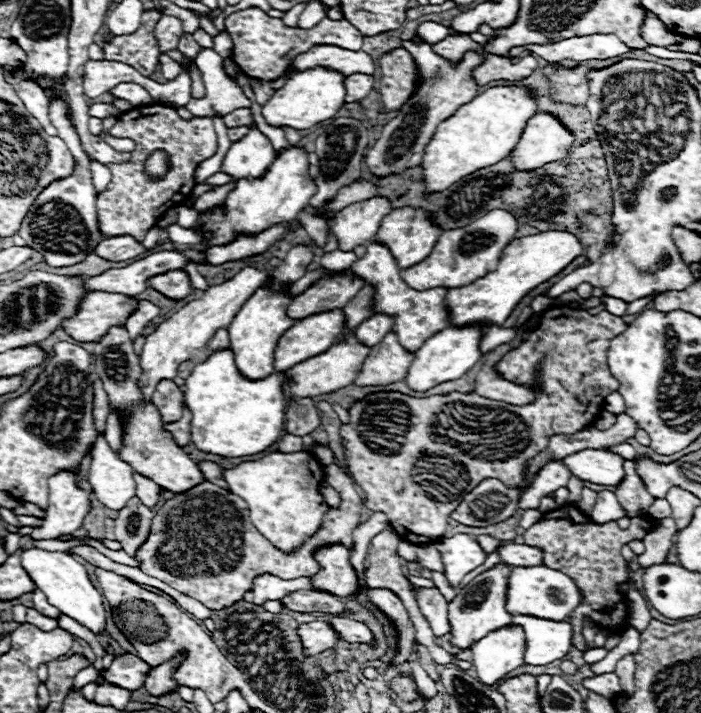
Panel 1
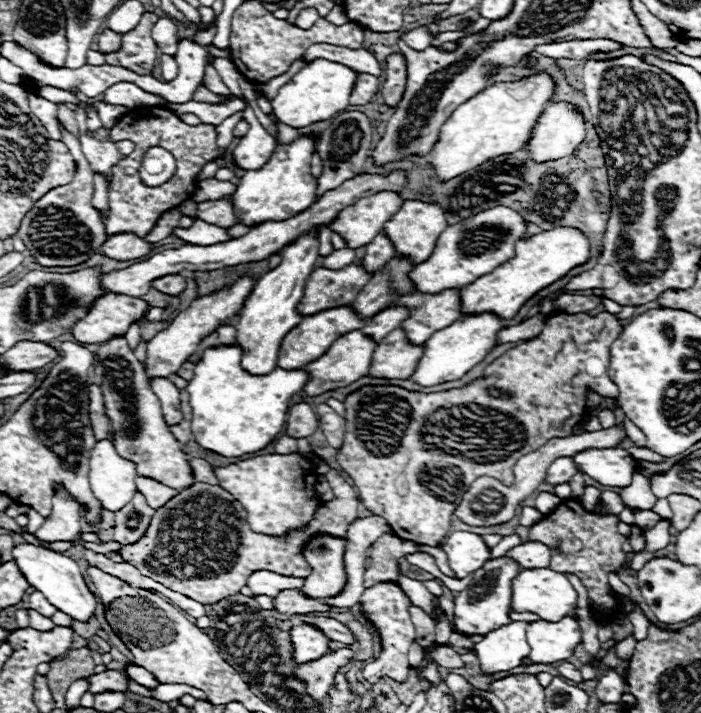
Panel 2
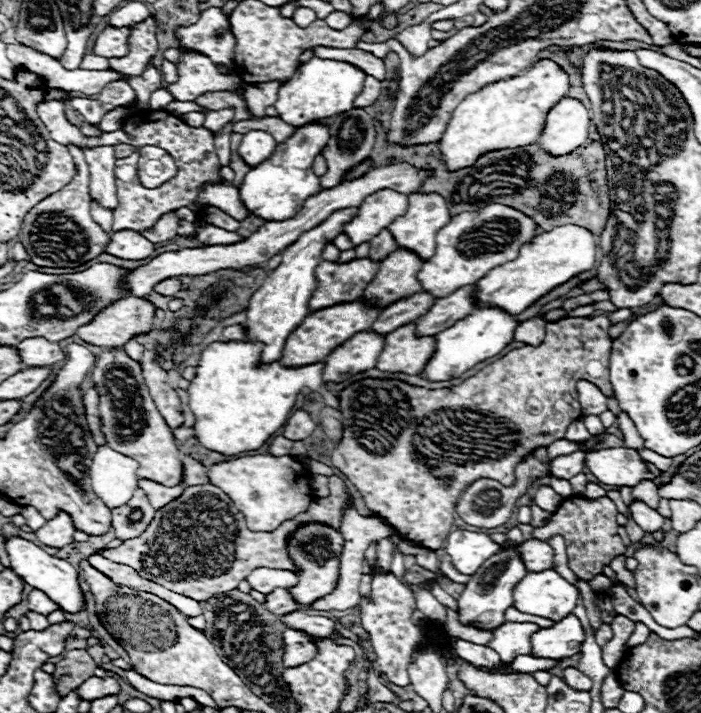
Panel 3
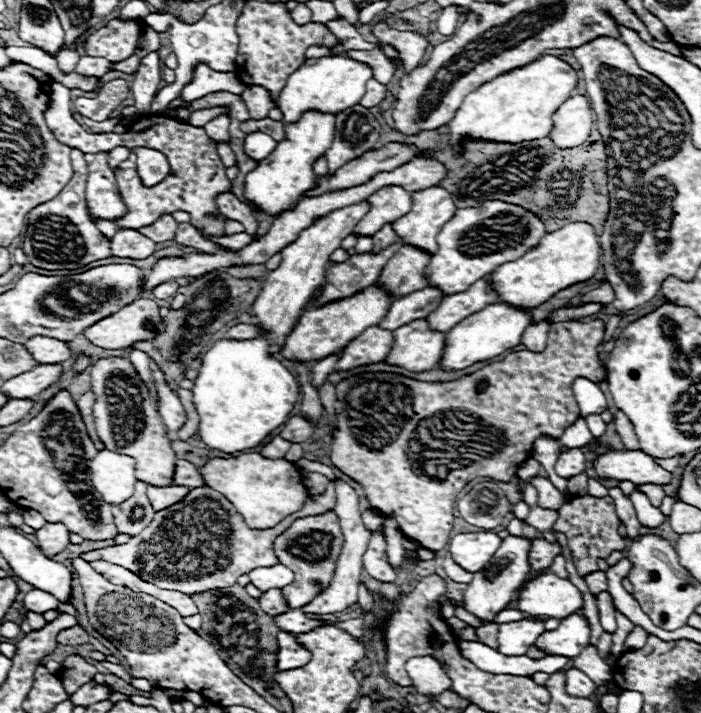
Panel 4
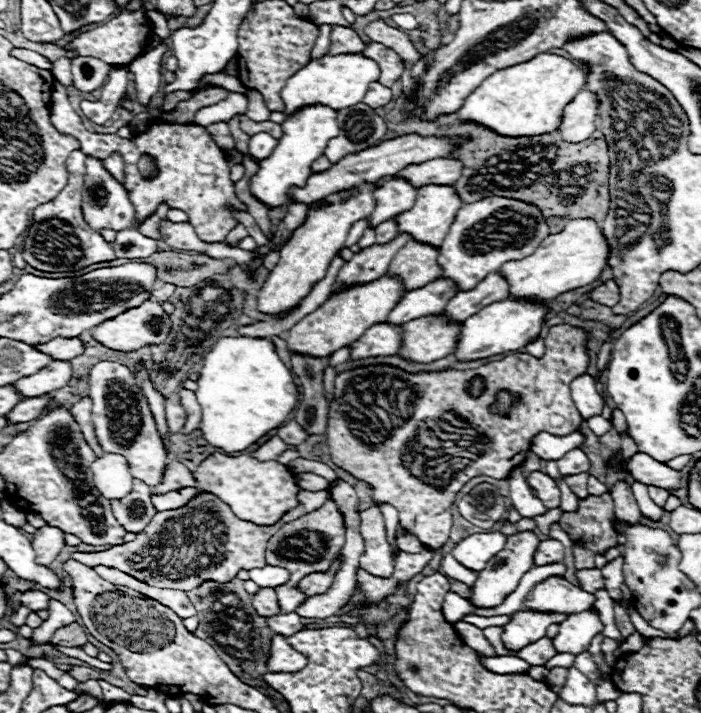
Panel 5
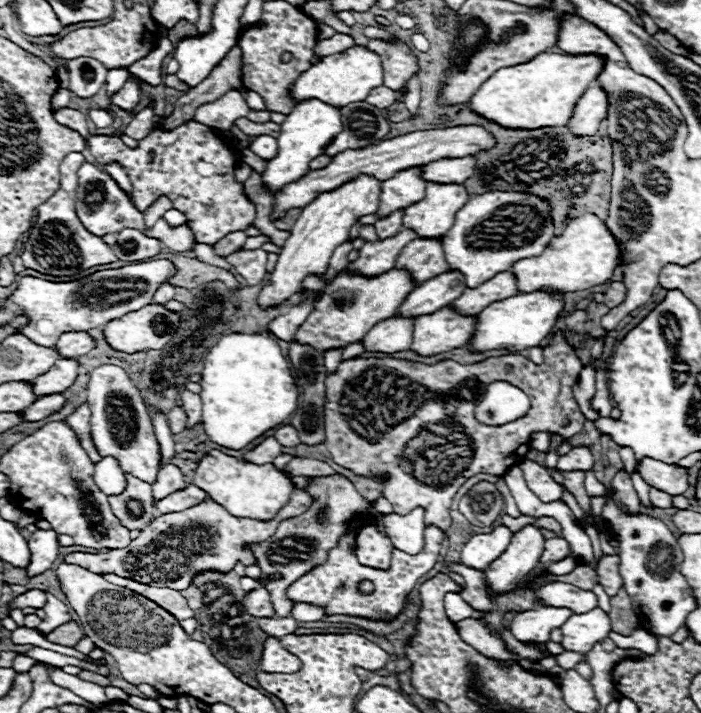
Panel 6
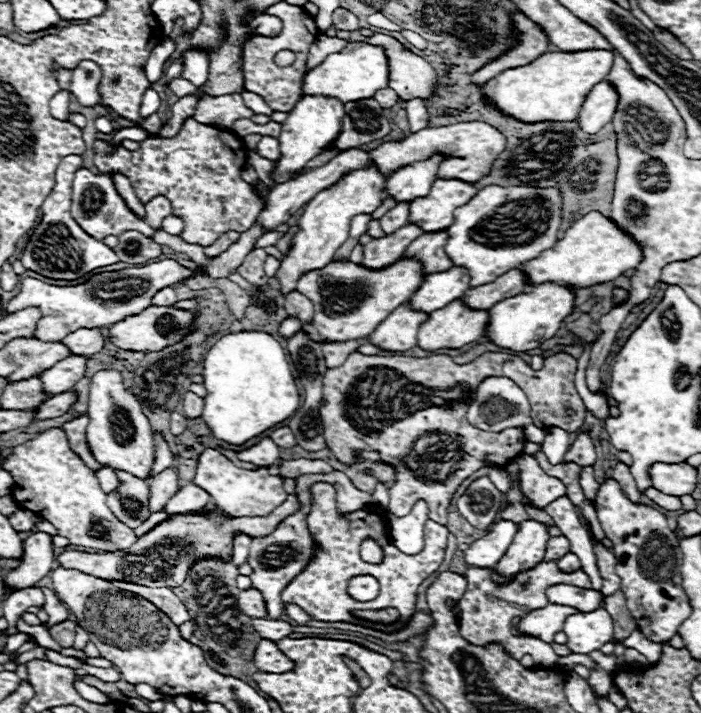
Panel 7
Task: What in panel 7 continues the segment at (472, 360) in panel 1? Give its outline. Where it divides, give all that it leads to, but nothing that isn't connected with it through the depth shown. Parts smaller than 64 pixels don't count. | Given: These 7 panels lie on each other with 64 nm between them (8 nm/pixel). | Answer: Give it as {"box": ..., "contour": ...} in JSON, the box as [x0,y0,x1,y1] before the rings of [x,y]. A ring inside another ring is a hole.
{"box":[488,284,576,352],"contour":[[[538,284],[534,286],[534,290],[518,294],[516,298],[506,298],[502,302],[498,302],[496,306],[492,306],[490,312],[490,326],[488,326],[488,338],[500,346],[500,348],[510,348],[510,350],[518,350],[518,352],[526,352],[526,350],[534,350],[540,346],[542,340],[552,338],[558,328],[560,322],[570,316],[574,312],[574,304],[576,302],[576,290],[564,284]]]}

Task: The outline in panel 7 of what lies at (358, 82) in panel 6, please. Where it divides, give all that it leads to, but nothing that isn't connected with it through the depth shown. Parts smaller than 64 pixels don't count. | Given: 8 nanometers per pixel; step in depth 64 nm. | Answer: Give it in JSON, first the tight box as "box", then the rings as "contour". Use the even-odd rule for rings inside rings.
{"box":[302,42,390,102],"contour":[[[348,42],[348,46],[336,54],[330,54],[320,66],[310,70],[302,78],[302,94],[332,96],[340,102],[356,102],[358,98],[370,98],[376,90],[388,88],[390,68],[382,46],[372,46],[366,42]]]}

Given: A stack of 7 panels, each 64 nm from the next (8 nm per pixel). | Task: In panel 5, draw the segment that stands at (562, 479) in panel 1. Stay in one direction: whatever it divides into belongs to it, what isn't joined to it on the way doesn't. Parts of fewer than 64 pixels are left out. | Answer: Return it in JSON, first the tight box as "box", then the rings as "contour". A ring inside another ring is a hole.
{"box":[556,448,590,476],"contour":[[[574,448],[574,450],[566,452],[556,464],[558,464],[560,474],[564,474],[564,476],[568,476],[568,474],[588,472],[588,468],[590,468],[590,460],[588,460],[586,452],[580,450],[580,448]]]}

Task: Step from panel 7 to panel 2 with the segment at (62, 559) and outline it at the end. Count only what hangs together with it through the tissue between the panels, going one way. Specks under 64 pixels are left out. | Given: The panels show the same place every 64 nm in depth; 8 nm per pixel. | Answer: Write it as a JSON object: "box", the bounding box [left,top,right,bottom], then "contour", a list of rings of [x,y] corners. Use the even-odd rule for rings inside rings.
{"box":[118,470,360,604],"contour":[[[330,470],[330,474],[326,474],[326,480],[328,480],[330,488],[334,490],[334,500],[322,502],[322,506],[318,508],[318,514],[314,514],[314,518],[308,522],[308,528],[304,528],[300,532],[294,530],[290,536],[284,536],[284,538],[274,538],[268,534],[252,532],[248,522],[244,520],[244,514],[236,512],[236,500],[232,498],[232,494],[228,494],[220,486],[196,482],[196,484],[184,488],[180,494],[176,494],[170,502],[166,502],[166,506],[158,508],[156,514],[152,516],[152,522],[150,522],[146,534],[138,542],[122,546],[118,550],[118,554],[128,564],[138,566],[138,570],[142,574],[146,574],[148,578],[154,578],[156,582],[162,582],[166,588],[180,592],[188,598],[194,598],[196,602],[202,602],[202,604],[214,604],[222,598],[238,594],[240,588],[246,586],[248,576],[256,570],[272,570],[272,572],[278,572],[284,576],[306,578],[310,574],[310,566],[304,562],[304,558],[300,554],[306,538],[312,534],[318,534],[318,532],[326,532],[326,534],[334,534],[338,538],[344,538],[348,524],[354,518],[358,518],[356,510],[358,510],[360,498],[358,498],[356,490],[336,470]]]}

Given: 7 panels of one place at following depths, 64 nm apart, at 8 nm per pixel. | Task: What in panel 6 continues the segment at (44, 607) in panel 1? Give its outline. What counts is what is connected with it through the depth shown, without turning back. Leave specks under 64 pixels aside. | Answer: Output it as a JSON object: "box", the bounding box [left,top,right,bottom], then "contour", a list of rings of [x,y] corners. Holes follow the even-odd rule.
{"box":[8,590,46,610],"contour":[[[28,590],[28,592],[12,598],[8,608],[10,610],[12,608],[20,608],[20,610],[22,608],[44,608],[44,604],[46,604],[46,592],[42,592],[42,590]]]}

